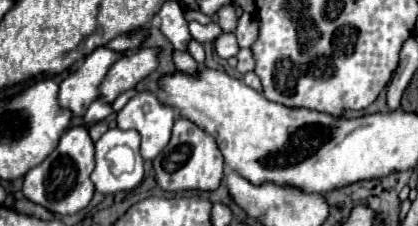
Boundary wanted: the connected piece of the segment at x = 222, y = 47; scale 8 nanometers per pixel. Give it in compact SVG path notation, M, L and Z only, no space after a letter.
M221 34L217 40L215 40L215 52L219 58L231 58L239 52L239 46L237 46L237 40L235 40L235 34Z

